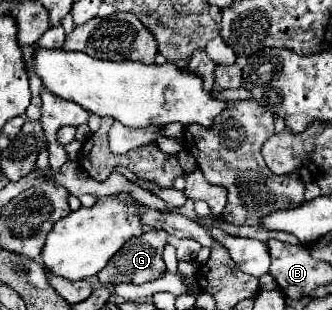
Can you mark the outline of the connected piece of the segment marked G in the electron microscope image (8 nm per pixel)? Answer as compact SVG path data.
M143 227L143 233L135 239L129 239L117 255L103 267L97 277L103 285L117 283L147 283L155 281L165 273L163 247L167 243L167 233L163 229Z

